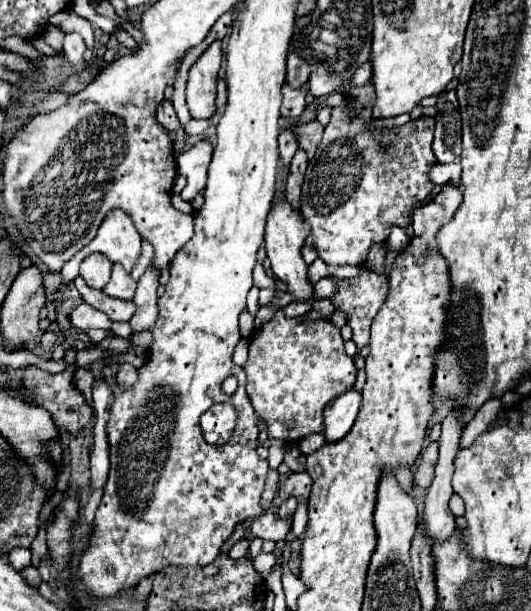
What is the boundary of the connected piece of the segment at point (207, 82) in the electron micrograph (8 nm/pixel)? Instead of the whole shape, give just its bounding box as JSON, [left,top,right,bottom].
[187,41,221,119]

